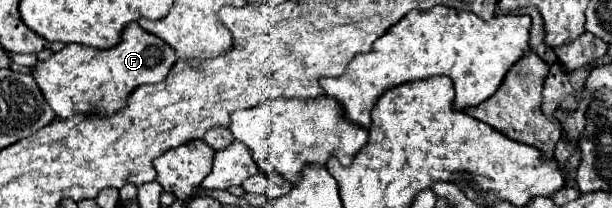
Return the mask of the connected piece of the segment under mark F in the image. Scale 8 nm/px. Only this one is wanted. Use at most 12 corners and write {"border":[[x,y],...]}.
{"border":[[138,22],[108,50],[66,44],[34,66],[62,118],[112,114],[162,82],[174,50]]}

